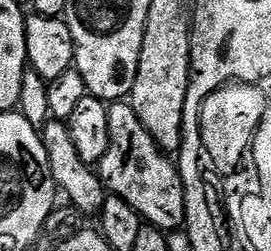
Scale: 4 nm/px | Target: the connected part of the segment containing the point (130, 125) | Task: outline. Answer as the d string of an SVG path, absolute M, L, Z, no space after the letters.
M112 102L107 116L114 125L113 138L110 149L97 164L97 174L103 180L106 190L110 194L122 197L136 211L139 218L152 228L182 228L187 217L186 193L183 191L183 178L172 156L157 145L154 137L140 123L130 102Z

